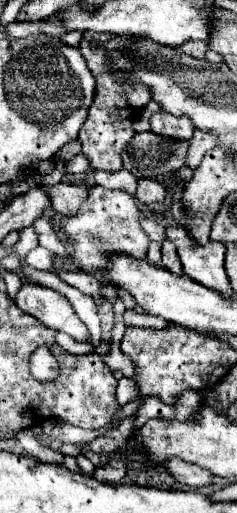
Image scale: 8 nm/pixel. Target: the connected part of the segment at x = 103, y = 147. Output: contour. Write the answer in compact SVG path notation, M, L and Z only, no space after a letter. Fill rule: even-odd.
M80 44L80 52L86 58L92 76L96 78L96 100L88 108L88 118L78 136L78 140L82 144L80 154L88 158L90 170L116 172L122 168L124 148L136 134L132 126L136 120L140 120L146 104L150 102L152 92L148 92L148 88L144 88L144 84L132 84L132 80L124 80L124 84L120 84L120 80L116 80L116 76L112 76L110 68L108 68L108 60L116 60L116 68L120 68L120 72L124 72L124 68L128 68L128 56L120 56L120 52L112 52L112 56L108 56L108 52L104 52L104 48L92 48L92 44Z

